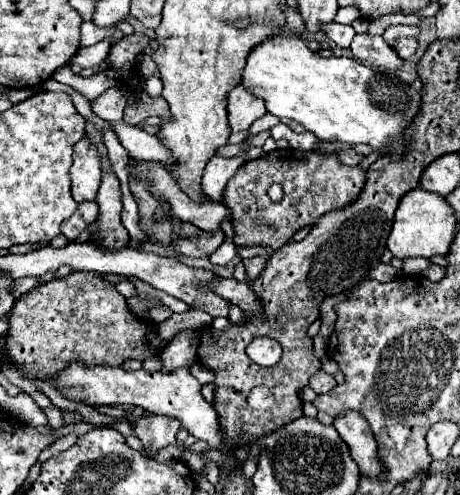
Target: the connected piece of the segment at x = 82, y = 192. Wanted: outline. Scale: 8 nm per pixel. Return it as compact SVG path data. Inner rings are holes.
M88 134L74 146L74 164L70 168L70 178L72 178L72 196L76 202L86 202L94 200L98 186L100 186L100 154L96 150L96 144L88 140Z

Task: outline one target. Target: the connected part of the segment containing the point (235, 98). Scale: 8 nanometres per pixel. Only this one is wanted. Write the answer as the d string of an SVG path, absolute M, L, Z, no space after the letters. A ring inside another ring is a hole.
M238 84L230 94L228 94L228 120L232 126L232 132L238 130L248 130L254 120L262 118L266 114L264 102L256 98L246 86Z

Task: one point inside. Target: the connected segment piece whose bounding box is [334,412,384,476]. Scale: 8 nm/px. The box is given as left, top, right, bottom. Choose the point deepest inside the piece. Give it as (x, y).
(353, 429)

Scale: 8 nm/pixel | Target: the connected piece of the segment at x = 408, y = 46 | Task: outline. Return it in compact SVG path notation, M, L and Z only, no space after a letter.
M398 38L394 44L392 44L392 48L396 50L396 54L400 54L400 58L402 60L406 60L406 58L410 58L414 52L416 52L416 40L414 38Z

